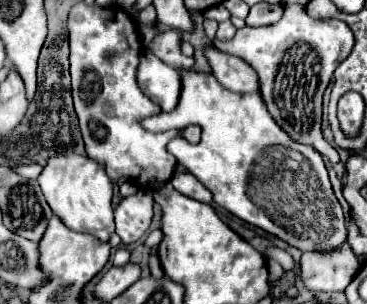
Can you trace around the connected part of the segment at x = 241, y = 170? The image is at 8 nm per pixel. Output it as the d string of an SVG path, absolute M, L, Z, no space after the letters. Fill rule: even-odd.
M189 70L183 72L183 88L177 108L169 114L161 112L157 116L145 118L143 122L143 128L149 132L155 132L157 128L185 130L191 124L197 124L201 128L199 144L189 144L179 136L168 143L167 150L213 194L213 202L233 216L277 236L301 252L329 252L345 244L345 214L337 196L333 194L321 154L313 146L297 144L293 138L289 138L269 116L259 92L237 94L223 88L211 74L197 74Z

